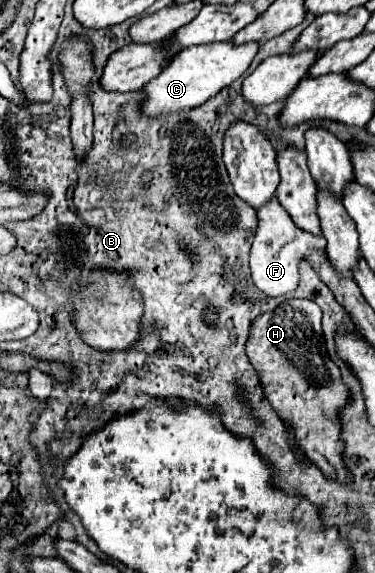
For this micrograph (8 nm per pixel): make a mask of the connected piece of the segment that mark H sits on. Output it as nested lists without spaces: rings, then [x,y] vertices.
[[[281,298],[277,308],[257,316],[249,330],[247,356],[261,376],[265,396],[279,414],[279,418],[295,430],[297,444],[333,480],[349,480],[345,464],[341,464],[341,452],[345,442],[341,440],[339,410],[349,400],[349,388],[341,380],[341,370],[329,358],[325,348],[325,336],[321,330],[321,308],[303,298]]]

